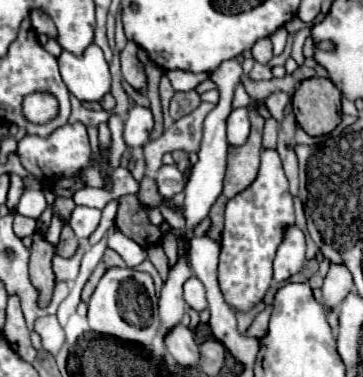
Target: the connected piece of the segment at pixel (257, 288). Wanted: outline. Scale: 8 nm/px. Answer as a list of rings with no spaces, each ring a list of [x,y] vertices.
[[[275,149],[261,151],[261,167],[257,179],[239,195],[235,195],[225,209],[225,229],[219,257],[219,281],[225,301],[247,311],[263,299],[269,289],[273,271],[273,257],[283,241],[283,227],[295,223],[293,197],[289,193],[289,181],[285,177],[281,157]]]

